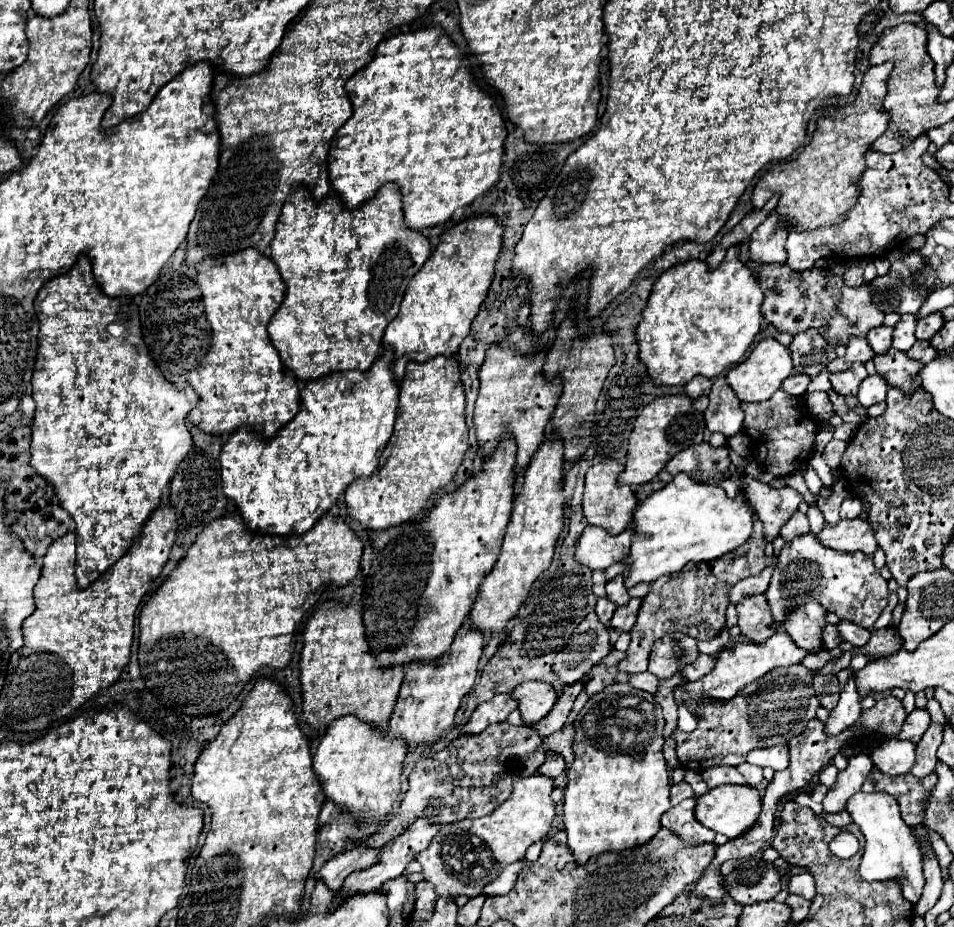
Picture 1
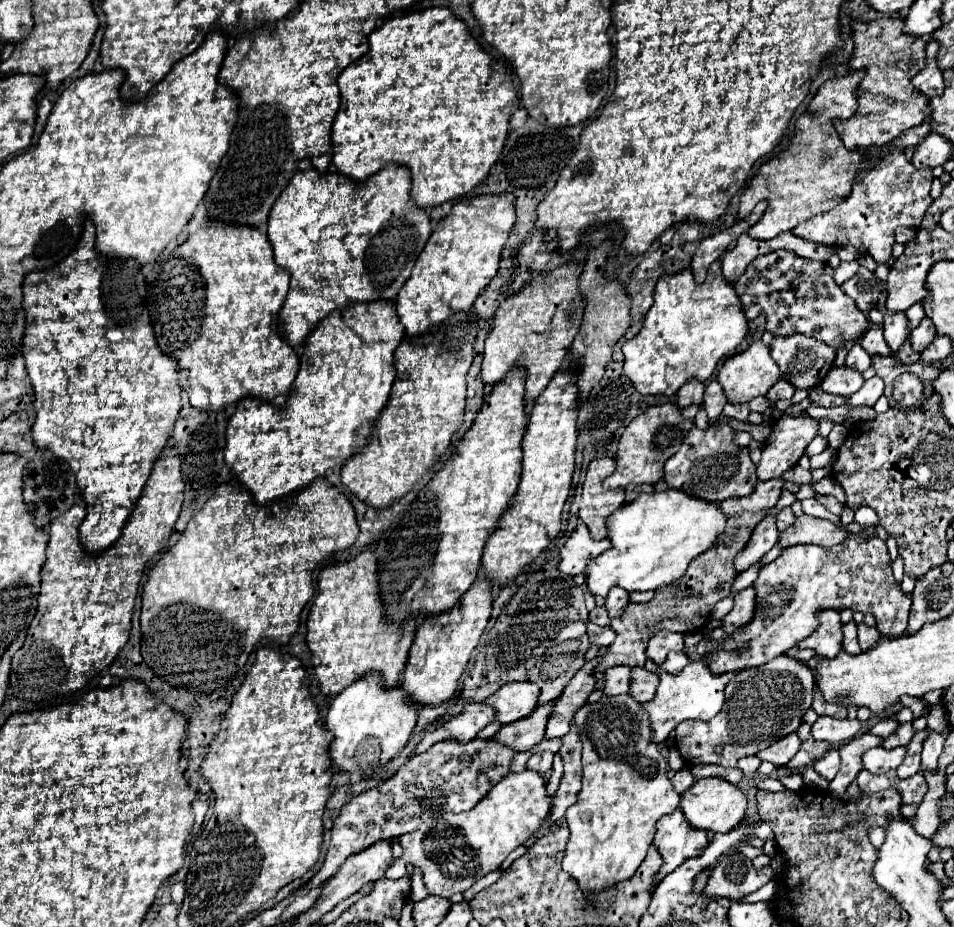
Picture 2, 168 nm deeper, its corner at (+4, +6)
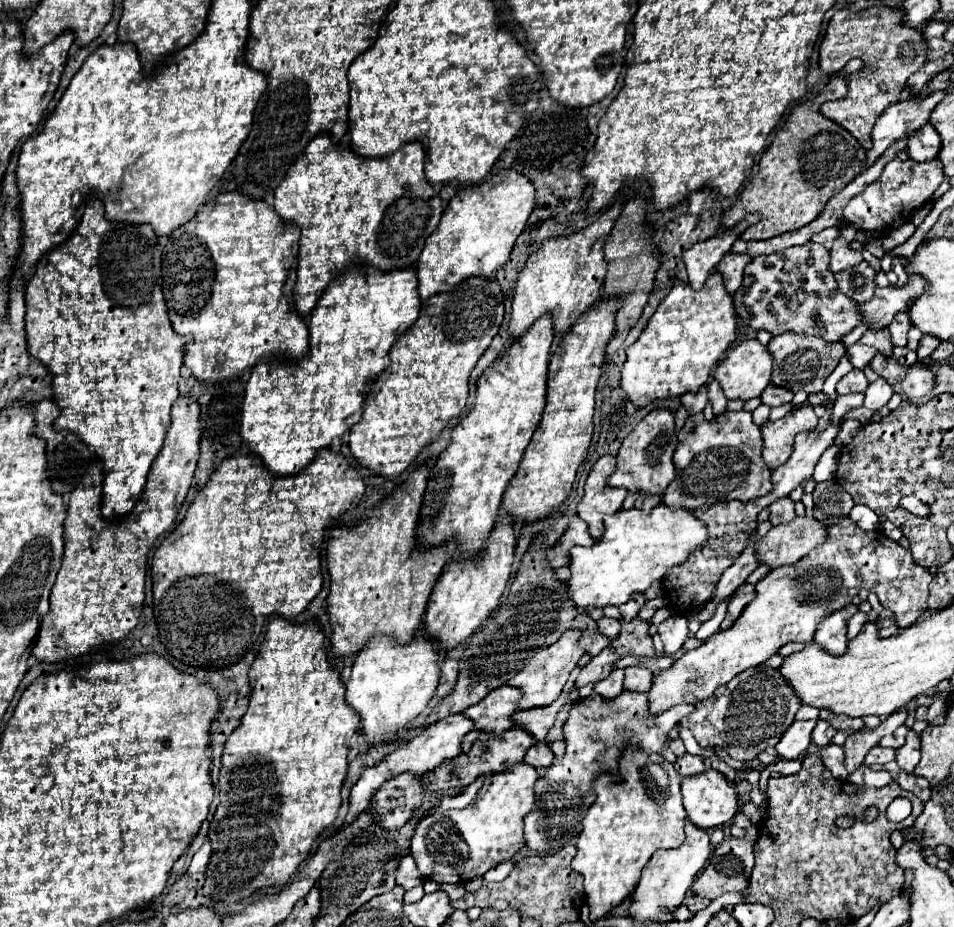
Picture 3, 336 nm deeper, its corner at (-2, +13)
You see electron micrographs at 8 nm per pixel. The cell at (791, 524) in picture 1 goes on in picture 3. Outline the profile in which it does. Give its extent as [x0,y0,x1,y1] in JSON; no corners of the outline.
[769,497,795,525]

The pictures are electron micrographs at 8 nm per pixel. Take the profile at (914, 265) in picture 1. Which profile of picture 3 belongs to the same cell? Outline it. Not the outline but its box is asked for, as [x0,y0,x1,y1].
[835,261,875,303]

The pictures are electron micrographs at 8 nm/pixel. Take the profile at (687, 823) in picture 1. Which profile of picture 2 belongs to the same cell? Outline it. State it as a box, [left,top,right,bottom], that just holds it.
[653,808,707,884]

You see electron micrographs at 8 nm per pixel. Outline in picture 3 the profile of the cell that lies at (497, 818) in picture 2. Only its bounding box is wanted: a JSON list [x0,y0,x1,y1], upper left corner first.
[411,763,539,885]

